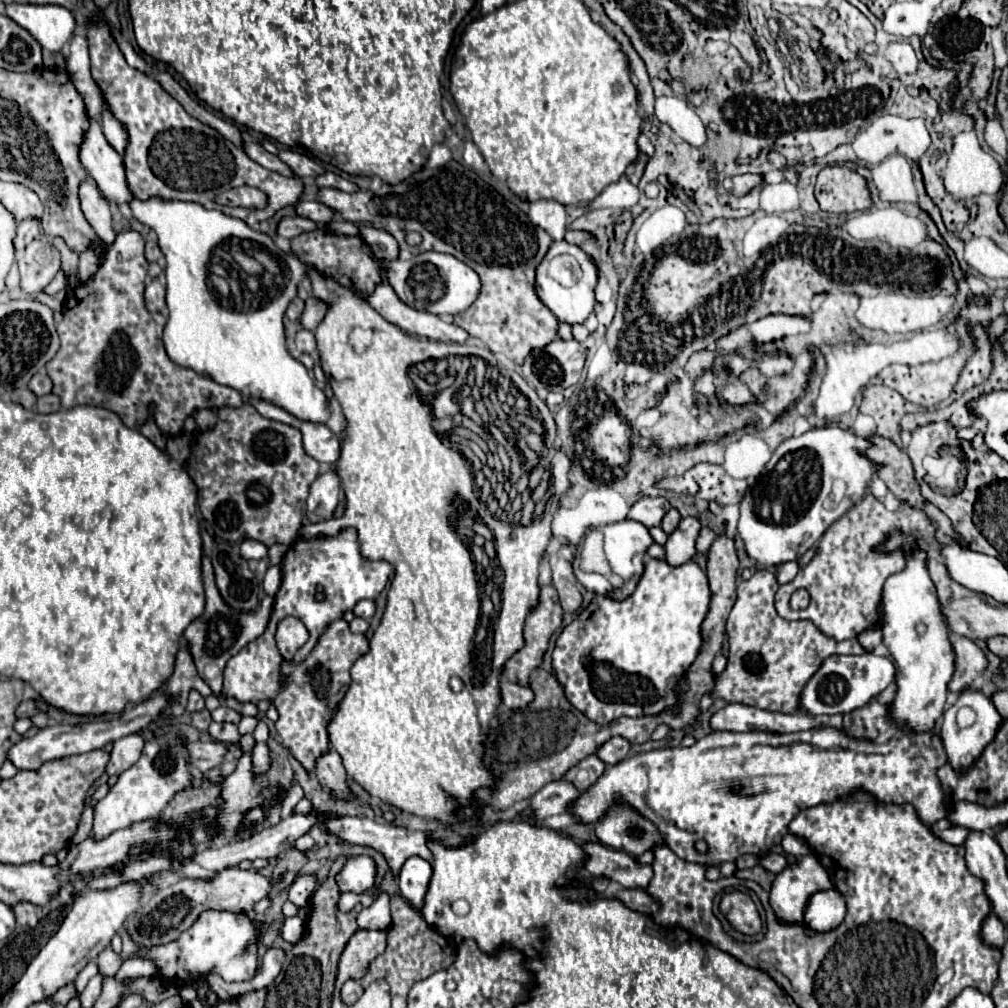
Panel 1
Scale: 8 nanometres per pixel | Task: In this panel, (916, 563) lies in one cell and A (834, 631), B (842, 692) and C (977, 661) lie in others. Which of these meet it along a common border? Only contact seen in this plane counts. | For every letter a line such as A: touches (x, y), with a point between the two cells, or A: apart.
A: touches (883, 587)
B: touches (895, 668)
C: touches (954, 664)

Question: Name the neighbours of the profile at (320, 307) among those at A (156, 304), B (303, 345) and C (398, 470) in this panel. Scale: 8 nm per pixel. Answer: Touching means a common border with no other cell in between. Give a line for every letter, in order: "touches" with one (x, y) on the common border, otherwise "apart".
A: apart
B: touches (306, 329)
C: touches (326, 312)

